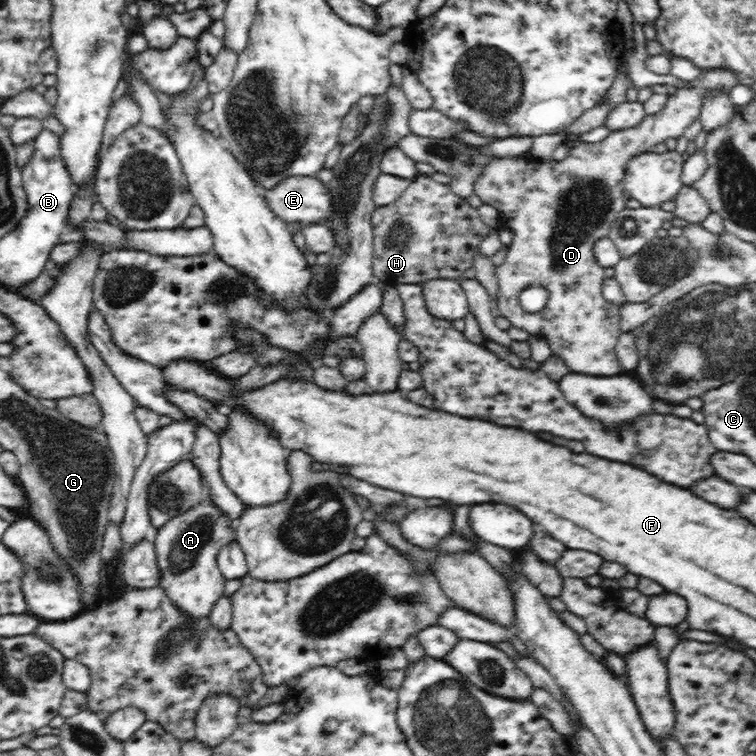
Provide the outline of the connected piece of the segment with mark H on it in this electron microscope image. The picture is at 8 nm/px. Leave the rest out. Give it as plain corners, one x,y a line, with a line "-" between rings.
420,174
402,192
398,200
375,208
371,216
371,224
374,239
373,273
379,281
394,286
418,284
437,278
459,280
464,270
472,266
480,243
495,231
484,224
478,216
478,209
471,207
465,198
458,196
453,187
438,183
428,175

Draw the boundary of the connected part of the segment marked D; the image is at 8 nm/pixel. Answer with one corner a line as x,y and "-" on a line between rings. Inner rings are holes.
703,69
699,77
696,80
692,80
692,86
690,88
678,88
674,96
669,96
668,101
664,107
653,115
646,115
644,120
638,124
638,126
630,127
622,130
612,130
604,140
600,142
581,142
576,140
575,146
570,148
569,155
562,161
555,161
553,158
547,161
536,159
522,159
522,158
506,158
506,159
492,159
483,169
481,175
476,177
474,185
474,194
481,198
484,204
490,204
498,210
500,215
501,223
505,225
513,233
513,240
510,246
507,247
507,254
505,261
496,267
497,281
498,281
498,292
497,292
497,307
499,308
499,314
510,321
511,326
514,328
520,328
520,330
526,330
531,335
544,338
544,340
551,346
551,350
554,355
558,355
566,363
570,373
588,374
594,376
614,376
624,372
618,364
618,358
616,358
616,352
614,352
614,346
618,342
618,336
622,334
620,326
620,315
619,306
610,303
602,297
602,281
606,278
604,275
604,268
602,268
595,259
593,248
595,242
600,240
602,237
609,237
610,228
613,226
613,222
617,217
620,210
626,208
626,202
629,196
625,192
625,184
622,180
625,166
628,161
638,154
643,152
650,152
652,146
668,140
668,138
680,138
684,135
684,130
694,122
698,120
703,110
703,102
707,98
709,93
716,91
717,89
726,89
726,92
730,92
734,86
740,84
741,75
735,73
730,69
-
530,287
542,287
548,291
548,304
544,306
544,310
540,312
526,312
520,308
518,303
518,296
524,288

